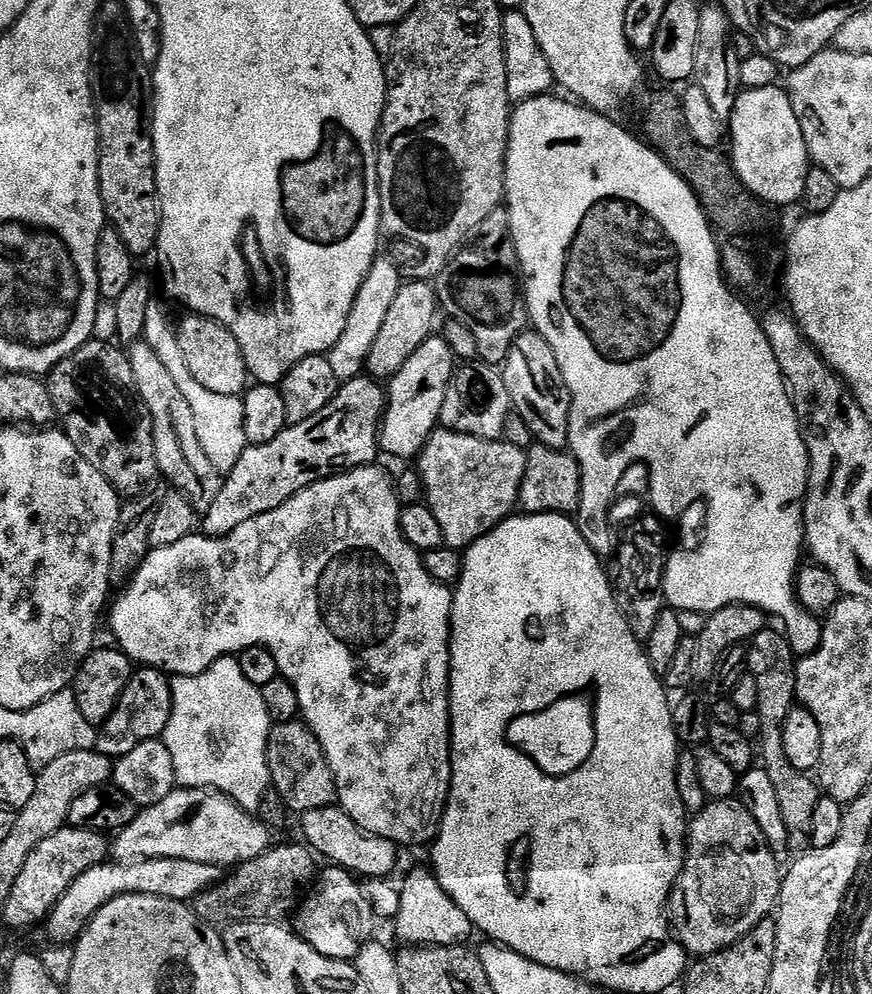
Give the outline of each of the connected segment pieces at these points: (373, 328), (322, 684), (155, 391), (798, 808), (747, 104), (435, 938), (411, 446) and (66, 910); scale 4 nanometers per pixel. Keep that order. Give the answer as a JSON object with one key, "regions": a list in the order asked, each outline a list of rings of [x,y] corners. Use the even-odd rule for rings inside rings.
{"regions":[[[[377,258],[372,263],[372,269],[362,282],[362,290],[358,290],[358,298],[354,302],[354,310],[350,310],[346,330],[342,330],[342,338],[338,338],[336,345],[326,354],[330,367],[334,369],[334,374],[338,374],[340,381],[353,380],[365,371],[370,346],[374,346],[374,338],[378,338],[378,333],[382,330],[382,322],[398,295],[401,283],[400,272],[390,261]]],[[[366,464],[362,468],[351,468],[349,472],[340,472],[336,476],[327,476],[326,479],[320,480],[317,484],[311,484],[310,487],[303,488],[298,494],[294,494],[294,498],[290,498],[282,506],[278,506],[278,510],[270,510],[258,518],[250,518],[250,522],[242,522],[242,526],[238,526],[238,530],[230,530],[230,534],[225,536],[193,534],[182,538],[182,542],[174,542],[174,546],[152,548],[145,560],[140,564],[140,569],[123,585],[123,588],[125,587],[124,593],[117,600],[115,597],[111,601],[110,612],[112,608],[112,617],[109,618],[108,624],[112,627],[112,636],[117,640],[113,641],[118,645],[120,651],[127,654],[137,665],[159,668],[161,672],[167,672],[169,677],[172,678],[202,674],[211,664],[218,662],[223,656],[238,654],[243,648],[249,648],[250,646],[268,648],[270,654],[274,654],[274,658],[278,662],[280,675],[290,681],[294,686],[294,690],[298,690],[300,716],[304,723],[308,725],[309,730],[318,738],[318,742],[322,742],[322,750],[326,754],[326,762],[330,762],[330,770],[334,774],[336,798],[339,807],[343,808],[346,814],[350,814],[350,818],[354,818],[354,822],[358,822],[358,826],[362,826],[362,830],[366,830],[378,838],[386,838],[397,846],[405,846],[404,844],[425,844],[425,846],[428,846],[435,841],[442,809],[445,807],[448,791],[452,785],[452,719],[448,713],[448,675],[450,674],[450,650],[448,649],[448,643],[452,637],[453,589],[447,584],[440,584],[434,578],[430,578],[430,574],[424,565],[423,555],[417,552],[415,548],[412,548],[410,542],[406,542],[406,538],[400,529],[401,507],[400,499],[396,496],[396,485],[393,477],[391,475],[388,477],[380,469],[380,466],[376,464]]],[[[137,342],[127,349],[127,353],[130,370],[134,370],[134,386],[138,386],[138,394],[142,398],[142,402],[146,402],[146,410],[150,410],[154,454],[159,475],[165,476],[172,483],[169,485],[175,491],[183,492],[185,496],[194,494],[198,500],[200,488],[186,464],[192,460],[202,460],[202,458],[206,458],[206,454],[202,454],[201,450],[198,456],[178,456],[178,454],[174,454],[174,448],[170,448],[170,436],[174,436],[174,432],[176,434],[186,432],[184,424],[194,420],[194,410],[190,410],[190,402],[186,402],[182,390],[174,383],[174,378],[170,378],[170,370],[166,370],[166,365],[158,358],[158,354],[154,354],[154,350],[149,344]]],[[[772,626],[764,627],[747,645],[746,672],[754,678],[754,683],[758,686],[755,712],[762,722],[762,730],[758,737],[762,767],[770,774],[770,782],[774,782],[778,810],[786,826],[789,853],[803,854],[809,851],[812,842],[814,806],[818,806],[822,792],[817,781],[809,773],[799,772],[794,766],[790,766],[790,758],[786,758],[786,746],[782,746],[784,723],[796,700],[797,663],[798,657],[792,651],[792,643],[788,641],[787,635],[780,630],[775,632]]],[[[776,84],[743,89],[734,102],[730,127],[732,167],[749,192],[769,206],[799,205],[804,199],[810,157],[802,138],[802,126],[798,126],[798,114],[794,114],[787,91]]],[[[424,868],[414,869],[405,878],[404,884],[399,885],[400,909],[394,921],[397,938],[405,940],[405,945],[425,948],[454,948],[463,945],[464,939],[474,932],[470,918],[466,918],[458,902],[454,902],[454,898],[442,890],[436,873]]],[[[434,334],[418,350],[414,358],[398,370],[386,388],[386,407],[380,425],[380,448],[400,460],[419,457],[424,443],[440,424],[442,402],[446,402],[446,390],[454,375],[454,357],[443,335]]],[[[154,858],[153,860],[129,860],[127,862],[105,862],[86,870],[66,890],[58,903],[52,907],[52,915],[46,921],[48,932],[56,942],[72,942],[83,932],[88,921],[107,900],[127,896],[129,892],[161,896],[167,900],[195,901],[208,888],[213,888],[222,879],[222,868],[218,864],[190,862],[190,858]]]]}

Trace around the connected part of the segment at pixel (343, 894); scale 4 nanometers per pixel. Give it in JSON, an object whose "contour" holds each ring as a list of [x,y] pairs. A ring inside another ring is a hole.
{"contour":[[[328,866],[317,875],[308,889],[298,911],[294,928],[318,954],[335,960],[355,961],[364,944],[373,939],[372,907],[364,893],[364,885],[345,868]]]}

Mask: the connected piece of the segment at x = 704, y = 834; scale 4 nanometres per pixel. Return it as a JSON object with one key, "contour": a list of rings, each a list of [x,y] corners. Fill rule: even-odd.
{"contour":[[[739,799],[714,800],[691,817],[688,838],[684,849],[684,869],[676,887],[668,895],[666,915],[668,927],[674,939],[683,946],[692,958],[703,958],[729,948],[738,942],[758,922],[769,919],[780,903],[780,881],[782,879],[781,861],[774,858],[758,822],[746,810]]]}

